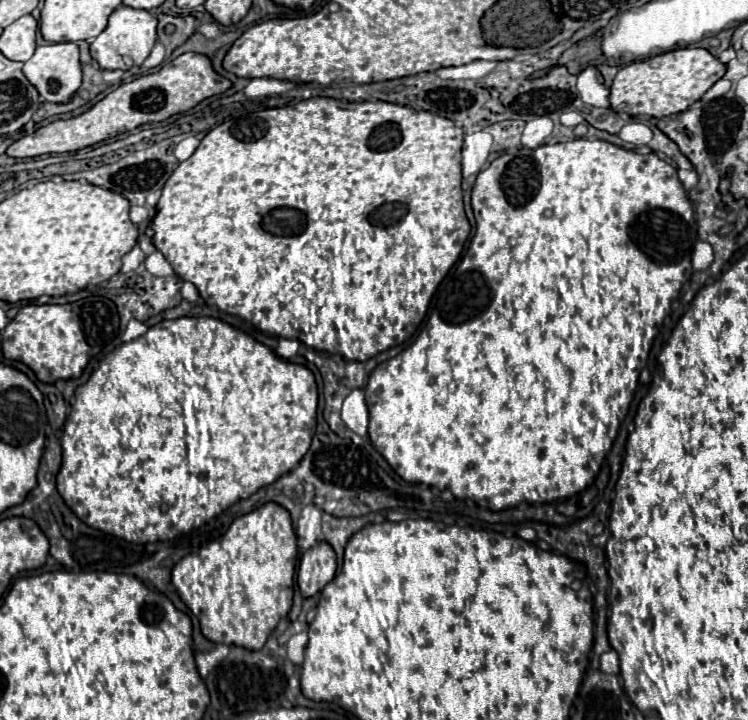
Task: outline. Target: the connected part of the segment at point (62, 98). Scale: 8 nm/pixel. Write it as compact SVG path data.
M49 43L35 49L35 55L23 65L25 77L39 91L41 101L47 103L69 103L81 87L81 61L79 47L75 43Z

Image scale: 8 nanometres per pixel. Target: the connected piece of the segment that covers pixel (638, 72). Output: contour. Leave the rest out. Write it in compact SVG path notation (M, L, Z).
M683 47L655 55L645 61L635 61L619 69L611 85L611 109L629 117L671 117L689 109L699 101L723 75L727 67L709 51L699 47Z

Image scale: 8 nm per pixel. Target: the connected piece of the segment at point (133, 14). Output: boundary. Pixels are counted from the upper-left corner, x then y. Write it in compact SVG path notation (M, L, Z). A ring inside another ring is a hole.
M121 5L109 17L107 29L91 43L91 57L93 61L97 61L101 69L127 71L133 65L141 67L143 61L149 57L151 49L155 47L155 43L157 43L157 19L153 17L153 13Z

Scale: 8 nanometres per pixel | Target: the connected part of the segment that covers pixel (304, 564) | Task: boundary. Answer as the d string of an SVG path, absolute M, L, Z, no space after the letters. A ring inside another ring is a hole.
M319 543L317 547L305 551L297 571L297 585L303 599L317 595L327 583L335 577L335 553L327 543Z

